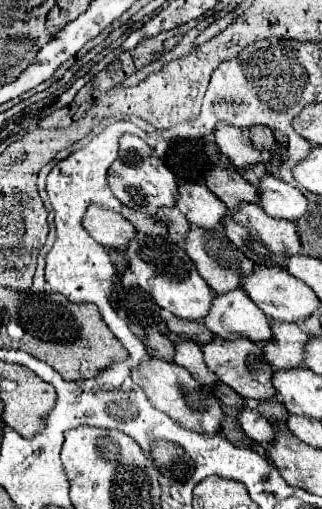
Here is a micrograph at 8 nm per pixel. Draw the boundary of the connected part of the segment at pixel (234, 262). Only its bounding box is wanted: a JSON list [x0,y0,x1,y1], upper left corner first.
[185,226,253,294]

